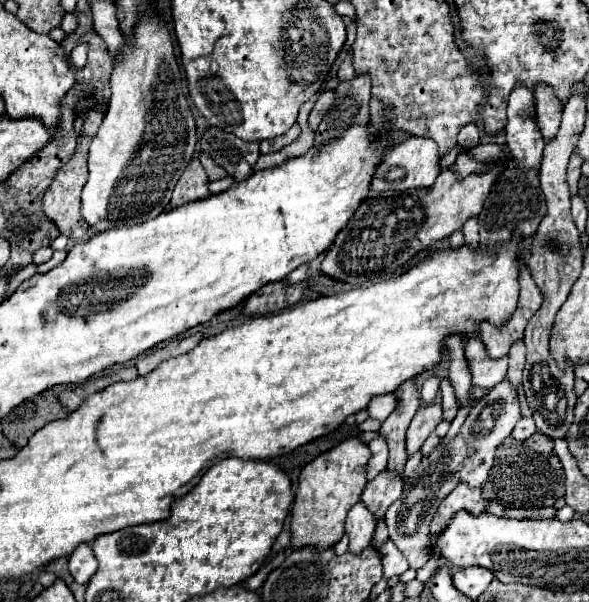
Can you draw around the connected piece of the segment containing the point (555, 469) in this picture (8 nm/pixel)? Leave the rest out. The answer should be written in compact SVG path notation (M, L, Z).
M535 433L527 441L507 437L497 447L497 457L485 487L481 487L485 501L497 501L503 507L547 507L565 495L565 473L559 457L553 451L553 441Z

